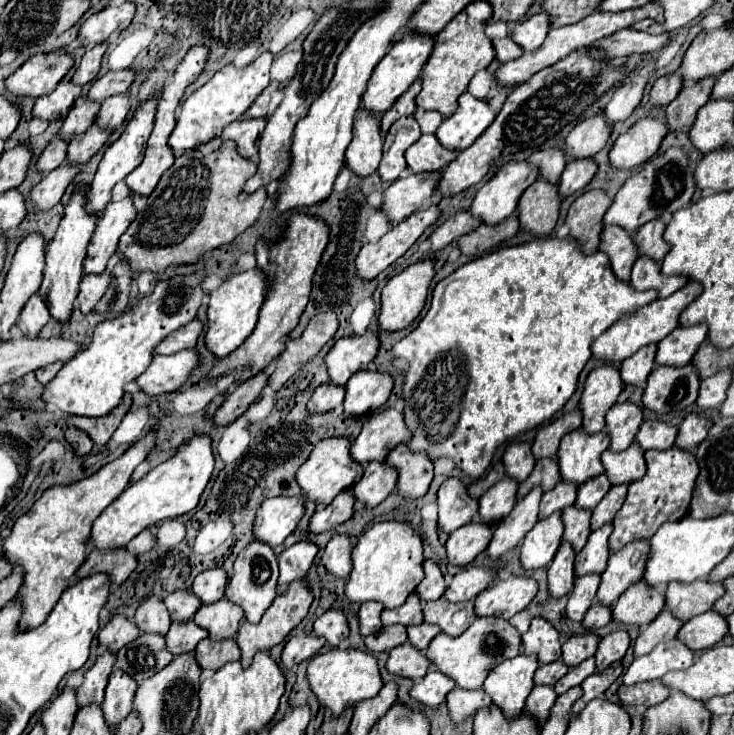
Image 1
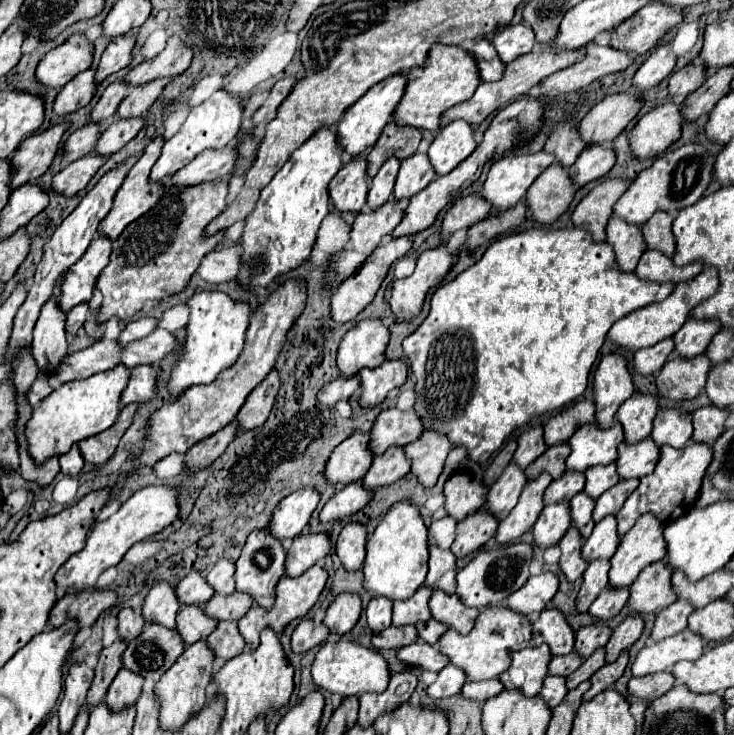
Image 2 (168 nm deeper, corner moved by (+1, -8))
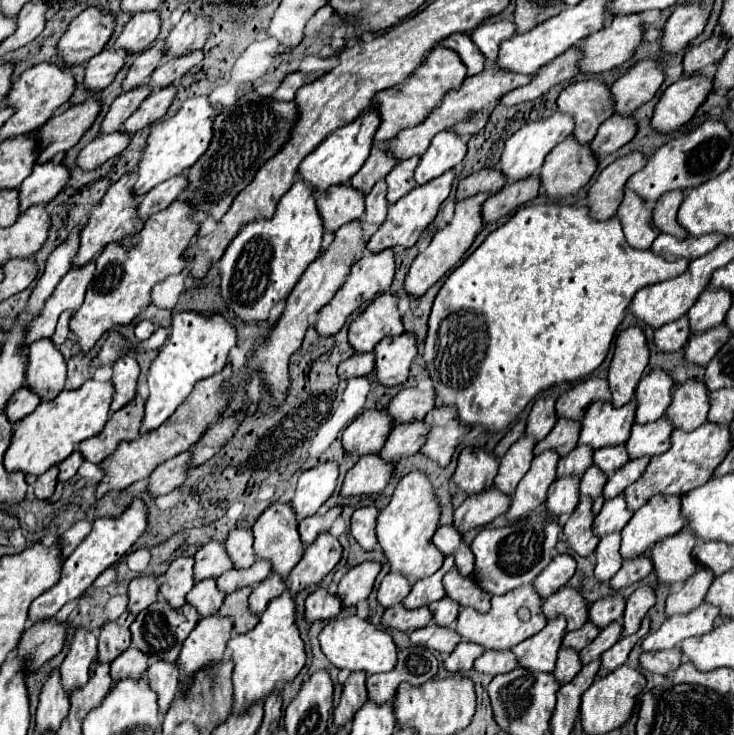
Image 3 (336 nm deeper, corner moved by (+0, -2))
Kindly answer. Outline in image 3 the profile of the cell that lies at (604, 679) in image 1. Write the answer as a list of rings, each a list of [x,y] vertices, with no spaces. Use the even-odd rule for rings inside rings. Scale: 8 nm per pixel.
[[[644,618],[644,620],[642,620],[642,626],[640,626],[640,630],[638,630],[636,634],[632,634],[632,636],[628,636],[628,638],[620,638],[610,650],[606,650],[606,652],[600,656],[602,666],[600,666],[598,674],[596,674],[596,680],[598,680],[598,678],[604,678],[606,674],[610,674],[610,672],[614,672],[618,666],[622,666],[622,664],[626,662],[626,658],[628,658],[632,646],[634,646],[640,638],[644,638],[644,636],[648,634],[648,628],[650,628],[650,622],[648,622],[648,618]]]

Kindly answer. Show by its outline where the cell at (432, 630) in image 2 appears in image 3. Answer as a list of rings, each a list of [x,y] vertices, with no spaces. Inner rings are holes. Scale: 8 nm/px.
[[[450,598],[436,600],[436,602],[428,604],[428,608],[434,616],[434,624],[438,624],[438,626],[450,626],[458,618],[458,610],[460,610],[460,606]]]

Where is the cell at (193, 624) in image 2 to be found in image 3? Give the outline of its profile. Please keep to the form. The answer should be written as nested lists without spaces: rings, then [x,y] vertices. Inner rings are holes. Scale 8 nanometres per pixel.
[[[202,580],[196,582],[194,588],[188,592],[186,602],[198,610],[200,618],[206,618],[220,610],[224,602],[224,594],[216,588],[216,580]]]

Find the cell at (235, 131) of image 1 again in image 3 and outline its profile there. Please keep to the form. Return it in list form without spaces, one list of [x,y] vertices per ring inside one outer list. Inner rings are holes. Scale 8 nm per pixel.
[[[178,174],[176,178],[170,178],[168,182],[156,186],[156,190],[144,194],[140,200],[140,218],[146,220],[152,214],[168,208],[184,192],[184,186],[188,186],[188,178],[184,178],[184,174]]]

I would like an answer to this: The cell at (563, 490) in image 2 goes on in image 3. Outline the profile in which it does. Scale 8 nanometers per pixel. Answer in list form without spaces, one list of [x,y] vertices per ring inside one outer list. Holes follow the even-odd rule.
[[[576,446],[570,454],[560,458],[556,478],[568,476],[568,474],[572,474],[572,476],[584,474],[584,470],[588,470],[588,466],[592,466],[592,448]]]

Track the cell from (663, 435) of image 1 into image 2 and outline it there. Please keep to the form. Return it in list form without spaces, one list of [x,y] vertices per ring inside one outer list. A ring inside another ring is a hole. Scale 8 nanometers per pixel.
[[[681,408],[661,410],[657,414],[651,432],[651,438],[657,442],[657,446],[671,444],[673,448],[683,448],[691,436],[693,436],[691,416],[685,414]]]

